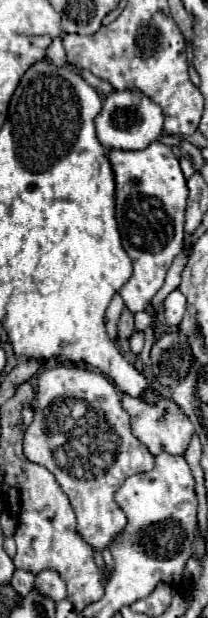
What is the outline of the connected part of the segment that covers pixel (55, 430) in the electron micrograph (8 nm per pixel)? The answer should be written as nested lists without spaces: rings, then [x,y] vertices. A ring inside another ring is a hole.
[[[50,366],[46,368],[38,378],[38,390],[36,390],[36,416],[32,424],[26,428],[24,436],[24,454],[28,460],[48,468],[64,494],[70,500],[70,506],[76,514],[76,528],[82,540],[96,552],[102,552],[110,546],[114,536],[122,532],[126,526],[126,514],[122,508],[118,508],[114,500],[114,492],[124,484],[124,480],[138,472],[148,472],[154,468],[154,456],[150,450],[134,436],[130,428],[130,414],[122,408],[120,396],[114,388],[114,384],[104,376],[96,374],[78,366]]]

